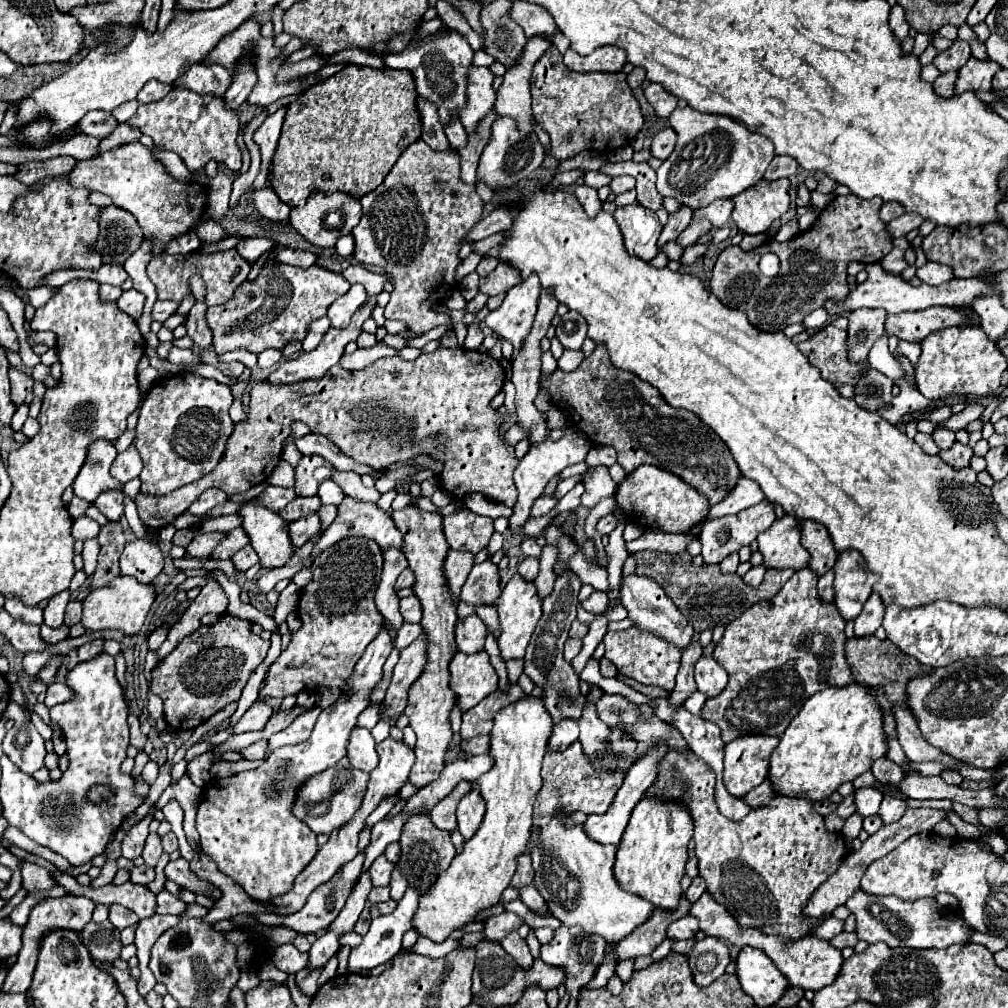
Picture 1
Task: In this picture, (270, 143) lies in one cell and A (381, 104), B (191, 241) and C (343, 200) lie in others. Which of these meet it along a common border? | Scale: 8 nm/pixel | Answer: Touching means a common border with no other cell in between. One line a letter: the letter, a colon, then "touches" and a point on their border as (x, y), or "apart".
A: touches (278, 138)
B: apart
C: apart

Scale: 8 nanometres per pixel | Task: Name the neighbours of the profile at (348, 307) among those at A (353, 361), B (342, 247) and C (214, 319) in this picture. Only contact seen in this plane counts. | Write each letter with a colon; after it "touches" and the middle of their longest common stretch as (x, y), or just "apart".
A: apart
B: apart
C: touches (337, 298)

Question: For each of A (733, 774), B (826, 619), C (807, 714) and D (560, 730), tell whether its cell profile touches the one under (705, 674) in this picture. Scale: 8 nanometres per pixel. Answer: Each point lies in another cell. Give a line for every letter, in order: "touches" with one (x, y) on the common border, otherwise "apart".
A: apart
B: touches (725, 673)
C: apart
D: apart

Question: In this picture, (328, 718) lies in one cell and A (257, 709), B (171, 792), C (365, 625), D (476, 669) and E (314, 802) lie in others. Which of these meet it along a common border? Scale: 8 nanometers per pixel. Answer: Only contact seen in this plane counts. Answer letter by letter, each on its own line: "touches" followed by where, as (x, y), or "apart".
A: apart
B: touches (195, 819)
C: touches (360, 657)
D: apart
E: touches (298, 791)

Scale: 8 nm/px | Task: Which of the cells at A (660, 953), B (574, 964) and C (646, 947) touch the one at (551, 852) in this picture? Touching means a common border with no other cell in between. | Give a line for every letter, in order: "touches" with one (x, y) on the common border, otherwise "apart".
A: apart
B: touches (588, 932)
C: touches (633, 930)

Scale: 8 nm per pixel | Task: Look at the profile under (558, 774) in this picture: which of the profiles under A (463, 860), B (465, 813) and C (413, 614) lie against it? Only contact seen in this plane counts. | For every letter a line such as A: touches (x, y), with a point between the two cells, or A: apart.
A: touches (540, 788)
B: apart
C: apart

